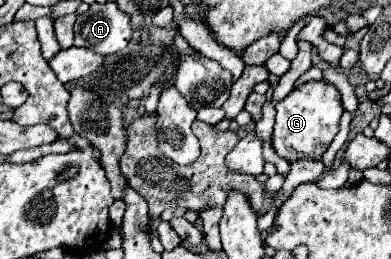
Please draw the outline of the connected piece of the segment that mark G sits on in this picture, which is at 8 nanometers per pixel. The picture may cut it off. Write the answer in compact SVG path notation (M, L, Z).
M314 80L294 88L280 104L276 104L276 126L272 134L272 146L276 154L286 158L288 162L300 158L320 160L338 132L342 112L342 98L334 84L326 80Z

